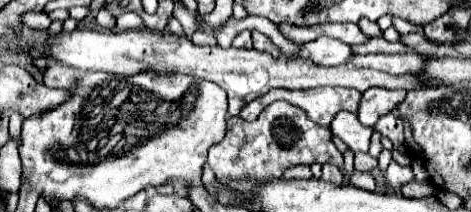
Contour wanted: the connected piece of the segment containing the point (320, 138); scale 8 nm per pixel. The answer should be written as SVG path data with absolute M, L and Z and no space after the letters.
M285 102L269 104L269 108L265 108L253 122L237 116L229 118L225 138L209 150L209 166L213 168L217 182L237 192L251 192L257 184L279 180L283 172L295 164L309 166L313 162L333 162L344 175L344 157L331 142L331 130L313 124L313 120L305 116L305 110Z

